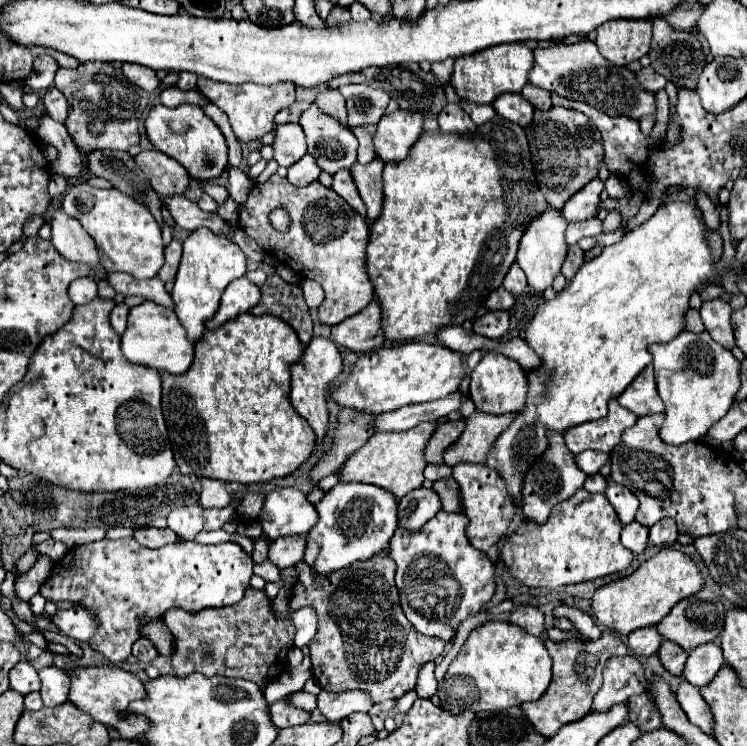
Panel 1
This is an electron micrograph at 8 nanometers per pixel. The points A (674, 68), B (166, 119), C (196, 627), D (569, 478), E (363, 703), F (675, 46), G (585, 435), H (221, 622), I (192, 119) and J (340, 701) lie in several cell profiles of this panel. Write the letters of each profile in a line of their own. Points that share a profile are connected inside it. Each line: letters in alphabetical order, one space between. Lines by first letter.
A F
B I
C H
D
E J
G

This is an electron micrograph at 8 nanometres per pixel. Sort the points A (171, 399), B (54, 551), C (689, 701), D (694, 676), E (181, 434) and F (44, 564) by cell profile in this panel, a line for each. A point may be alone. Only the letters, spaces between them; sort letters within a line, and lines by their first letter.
A E
B
C
D
F

